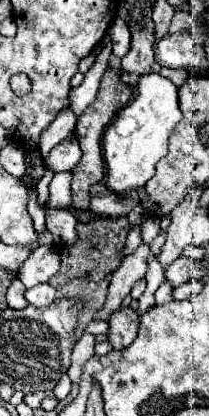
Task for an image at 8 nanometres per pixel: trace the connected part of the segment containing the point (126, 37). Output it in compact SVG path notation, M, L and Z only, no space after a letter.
M119 16L113 20L111 28L109 28L109 34L111 34L111 40L113 40L113 54L123 58L129 50L129 44L131 44L131 32L129 32L129 26L125 24L125 20L121 20Z

